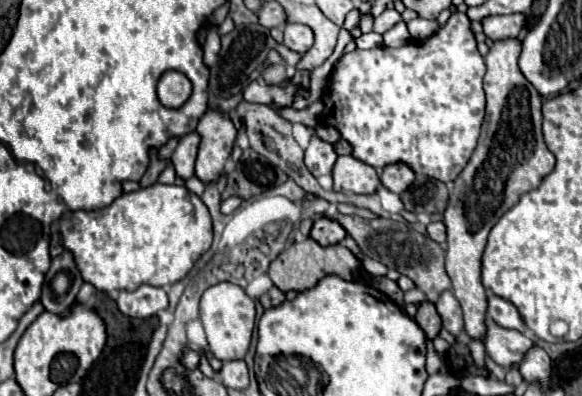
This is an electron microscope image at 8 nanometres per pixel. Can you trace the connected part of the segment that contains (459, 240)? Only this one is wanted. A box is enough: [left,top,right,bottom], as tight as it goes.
[443,40,555,342]

